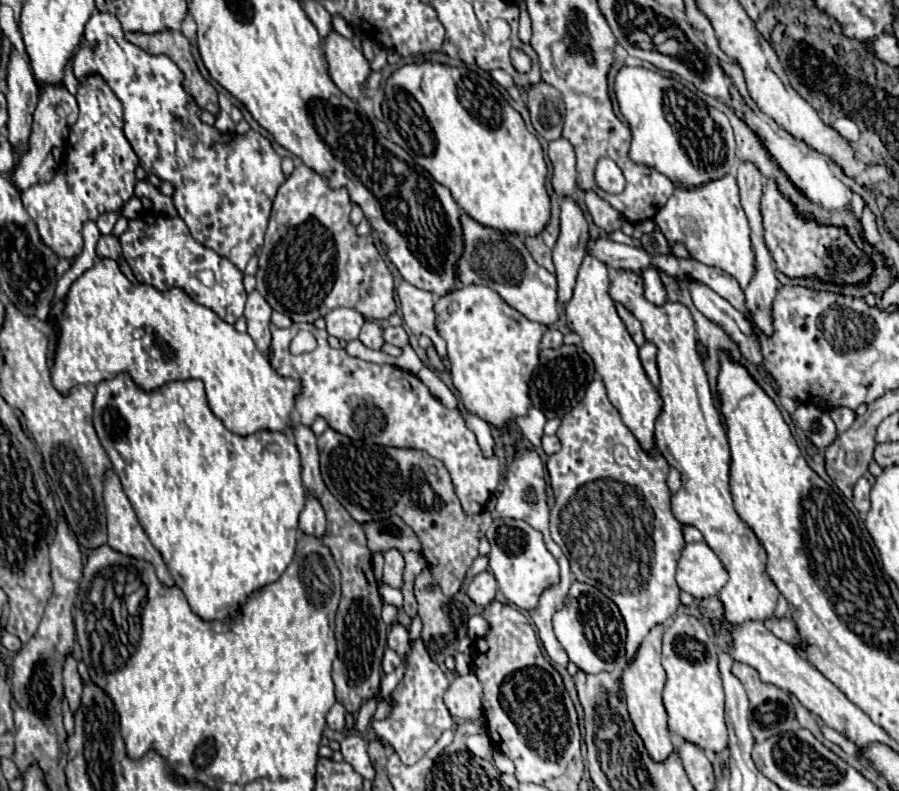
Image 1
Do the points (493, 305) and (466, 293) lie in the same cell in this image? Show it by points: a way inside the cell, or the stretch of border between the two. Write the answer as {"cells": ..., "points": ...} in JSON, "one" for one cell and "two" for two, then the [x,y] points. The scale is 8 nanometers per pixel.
{"cells":"one","points":[[486,294]]}

